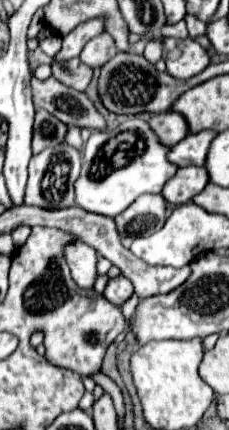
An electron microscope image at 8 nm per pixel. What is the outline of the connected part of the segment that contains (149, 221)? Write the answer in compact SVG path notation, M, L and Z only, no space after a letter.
M146 194L134 200L122 216L114 218L122 238L134 238L140 234L152 234L166 222L166 200L162 194Z

